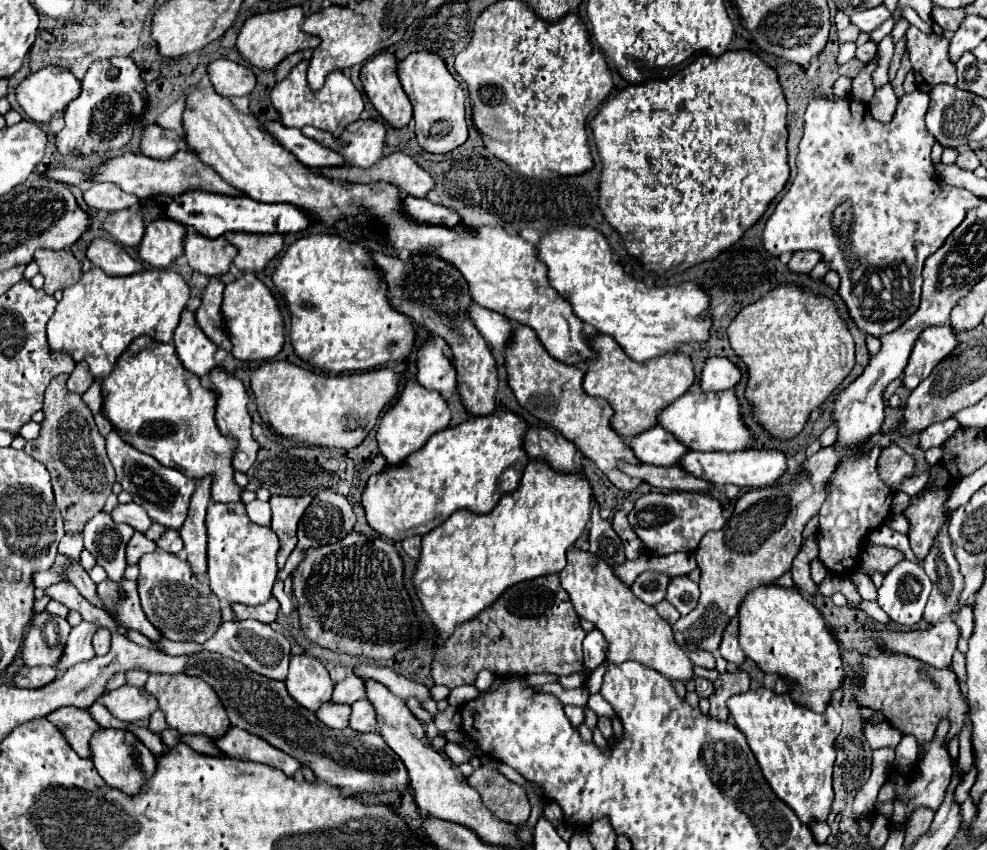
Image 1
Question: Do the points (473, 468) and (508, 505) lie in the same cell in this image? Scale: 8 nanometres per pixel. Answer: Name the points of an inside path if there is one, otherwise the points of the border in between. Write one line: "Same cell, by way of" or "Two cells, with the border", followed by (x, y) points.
Two cells, with the border (447, 520), (457, 510), (462, 509), (470, 510), (475, 514), (488, 514), (491, 512), (505, 494), (514, 492), (517, 489), (530, 459)

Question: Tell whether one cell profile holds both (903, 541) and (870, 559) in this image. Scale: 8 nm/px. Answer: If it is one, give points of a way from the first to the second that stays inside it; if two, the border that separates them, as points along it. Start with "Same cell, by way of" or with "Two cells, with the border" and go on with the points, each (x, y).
Two cells, with the border (865, 542), (874, 545), (890, 546), (893, 548), (897, 548), (897, 550), (903, 552), (903, 554), (905, 555), (905, 559)

